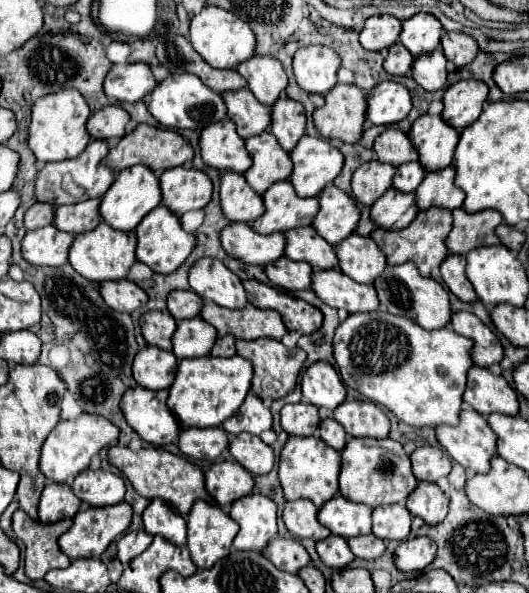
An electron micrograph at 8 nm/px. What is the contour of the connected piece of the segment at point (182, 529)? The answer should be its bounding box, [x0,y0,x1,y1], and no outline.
[143,499,187,545]

